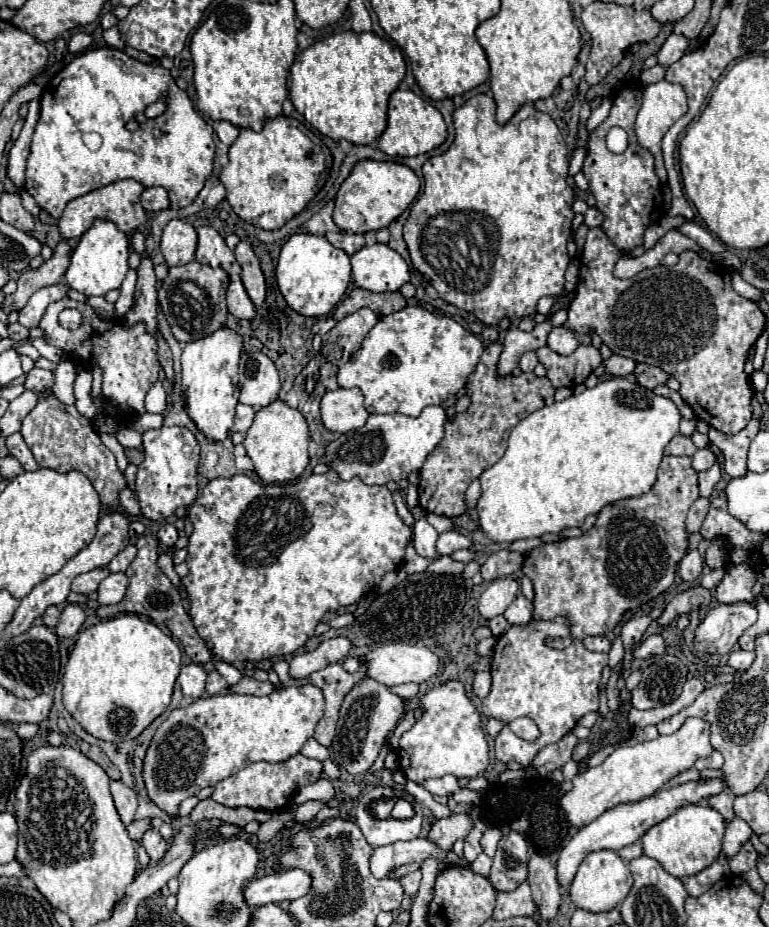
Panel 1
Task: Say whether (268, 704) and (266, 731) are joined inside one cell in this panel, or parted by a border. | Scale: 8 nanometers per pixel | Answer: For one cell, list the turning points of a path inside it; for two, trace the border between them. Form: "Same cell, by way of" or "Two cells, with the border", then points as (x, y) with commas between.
Same cell, by way of (270, 718)

